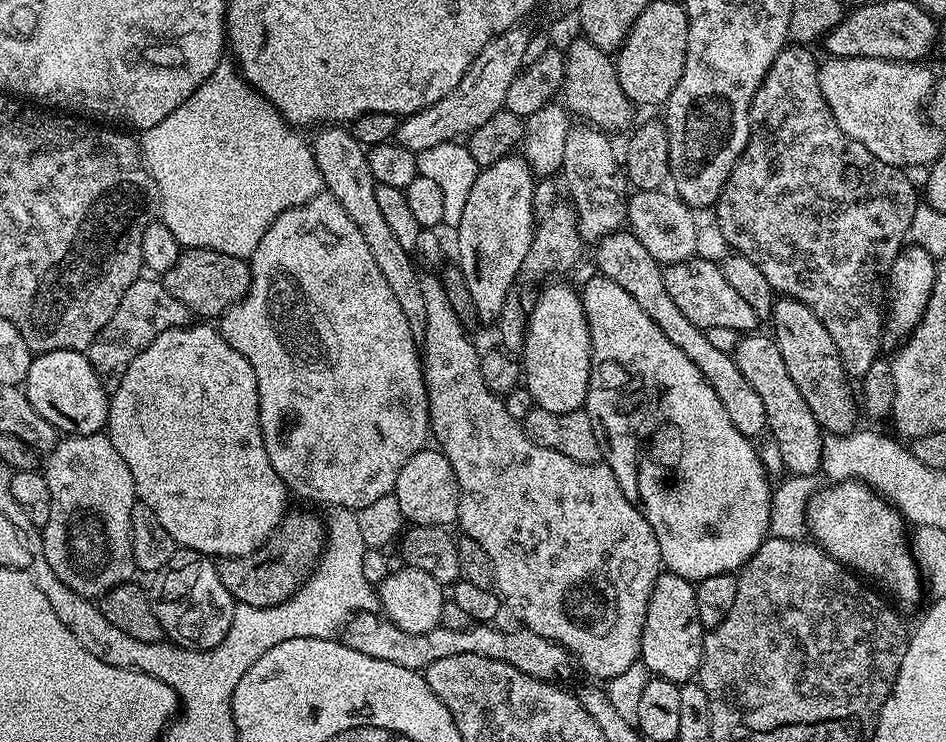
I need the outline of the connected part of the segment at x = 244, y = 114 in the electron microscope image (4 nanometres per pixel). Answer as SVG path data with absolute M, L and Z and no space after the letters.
M220 63L214 70L214 74L210 74L210 78L206 78L206 82L202 82L202 86L198 86L198 90L194 90L194 94L190 94L190 98L186 98L186 102L182 102L182 106L178 106L178 110L166 114L166 118L162 118L162 122L158 122L158 126L143 129L138 140L140 150L144 154L144 165L147 166L148 172L158 186L159 215L162 217L164 225L170 230L170 234L174 234L174 238L178 238L178 242L185 249L205 248L206 250L218 250L222 254L231 256L251 258L258 242L262 242L262 234L266 234L266 230L270 230L270 226L276 221L278 214L299 204L304 204L310 198L319 196L321 192L325 191L324 179L318 170L318 162L312 153L311 143L307 139L304 141L296 132L299 131L288 123L287 118L261 92L256 91L244 81L243 76L240 75L240 69L235 63Z

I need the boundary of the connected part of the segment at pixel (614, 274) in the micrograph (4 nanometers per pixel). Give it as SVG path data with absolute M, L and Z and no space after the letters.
M628 230L605 236L595 248L599 275L618 282L618 286L622 286L626 294L630 294L630 298L634 298L634 302L638 302L638 306L642 306L642 310L646 310L646 314L654 318L666 338L670 338L670 342L674 342L674 346L678 346L678 350L682 350L682 354L686 354L686 358L690 358L690 362L694 362L694 366L702 370L702 378L706 378L706 382L714 386L714 394L722 398L722 406L726 406L730 422L734 422L734 426L738 426L738 430L742 430L742 434L749 438L755 438L765 431L768 423L762 398L758 398L758 393L750 386L750 382L746 382L742 370L738 370L735 355L710 346L710 338L706 338L704 329L694 326L694 322L690 322L690 318L686 318L686 314L682 314L682 310L674 306L674 301L666 290L664 268L652 257L650 250L646 250L646 246L642 246L642 242L638 242L638 238Z

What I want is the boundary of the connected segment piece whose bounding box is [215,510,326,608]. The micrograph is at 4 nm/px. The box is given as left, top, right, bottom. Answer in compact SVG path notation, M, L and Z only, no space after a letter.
M285 511L276 531L267 542L250 554L221 556L215 561L218 578L226 586L236 604L246 606L278 606L286 602L308 580L320 562L326 543L326 524L312 512Z

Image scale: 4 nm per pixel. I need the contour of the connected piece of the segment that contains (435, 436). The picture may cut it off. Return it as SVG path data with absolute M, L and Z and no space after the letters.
M427 274L421 275L422 298L426 301L426 330L422 341L422 367L424 369L424 385L428 387L428 423L430 436L435 447L443 452L444 457L454 466L454 474L458 478L460 487L460 505L458 506L459 531L463 535L474 538L474 542L480 543L490 554L490 562L494 562L494 588L498 593L503 607L508 608L517 616L523 627L534 630L534 634L542 634L542 638L561 644L573 657L580 659L580 664L592 676L597 676L597 681L606 682L614 678L640 659L640 647L642 646L642 630L646 622L646 606L650 602L650 594L654 590L654 582L660 576L662 565L660 551L658 550L658 538L654 530L650 530L650 522L635 504L622 494L622 486L618 486L618 478L609 470L607 463L583 464L576 462L574 458L566 458L566 454L558 454L558 450L538 446L524 433L521 421L515 420L506 410L503 399L497 393L491 392L482 378L480 369L481 353L476 352L472 340L468 337L469 329L454 314L454 306L450 306L450 298L446 298L443 279Z

